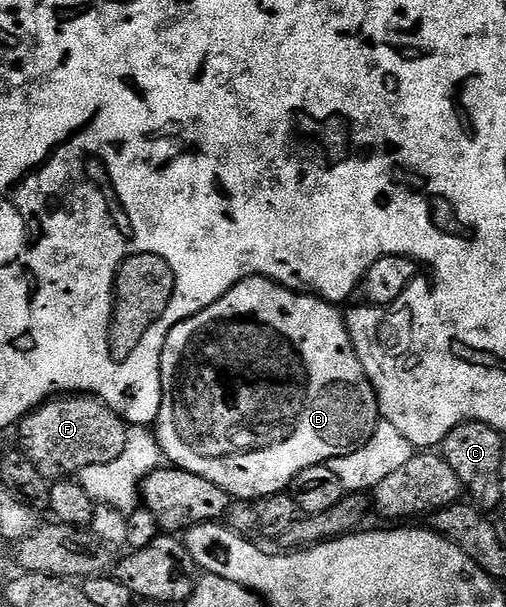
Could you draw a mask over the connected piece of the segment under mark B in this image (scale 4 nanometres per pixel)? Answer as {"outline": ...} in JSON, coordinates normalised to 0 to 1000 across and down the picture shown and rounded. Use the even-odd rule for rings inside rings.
{"outline":[[[486,456],[435,493],[427,493],[427,499],[340,539],[320,580],[320,669],[308,695],[308,718],[322,755],[346,773],[379,776],[379,783],[395,783],[395,789],[427,796],[427,802],[435,802],[458,822],[508,827],[571,807],[581,786],[601,776],[601,769],[658,763],[668,751],[686,751],[723,731],[751,695],[747,647],[704,585],[704,572],[684,544],[678,511],[668,509],[674,507],[666,501],[587,476],[567,476],[530,456]]]}

